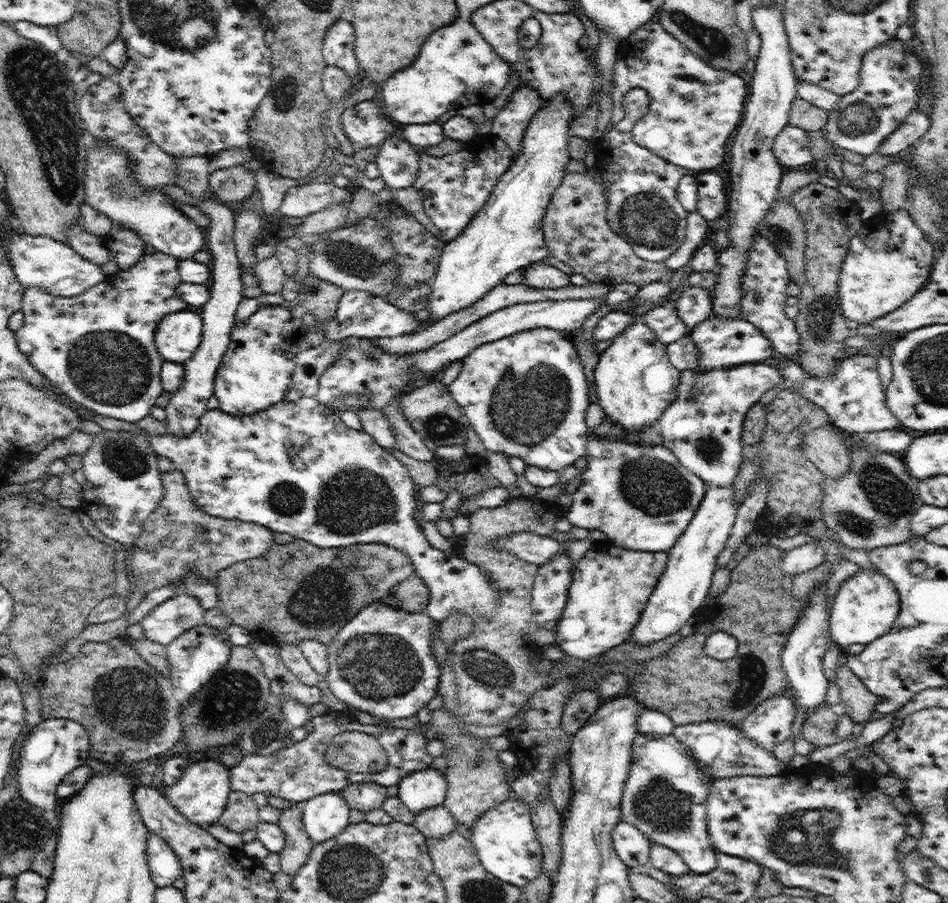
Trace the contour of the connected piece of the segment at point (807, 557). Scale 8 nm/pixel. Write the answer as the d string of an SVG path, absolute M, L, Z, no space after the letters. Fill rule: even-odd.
M818 543L803 544L794 550L785 551L781 560L781 569L784 574L794 576L820 566L820 563L826 559L828 556L822 545Z

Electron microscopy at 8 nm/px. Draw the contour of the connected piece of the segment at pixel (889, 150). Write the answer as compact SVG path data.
M915 108L898 127L898 130L884 139L884 143L879 148L880 154L886 156L898 155L899 152L914 145L918 139L922 138L928 132L930 125L928 115Z

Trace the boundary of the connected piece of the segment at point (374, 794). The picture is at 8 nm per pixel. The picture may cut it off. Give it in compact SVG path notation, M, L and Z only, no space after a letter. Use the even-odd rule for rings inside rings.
M359 782L349 784L339 791L352 810L366 814L383 806L388 798L386 787L377 782Z

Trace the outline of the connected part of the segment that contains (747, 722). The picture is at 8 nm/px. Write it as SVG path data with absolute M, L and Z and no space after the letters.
M790 690L779 692L771 699L759 704L740 723L741 731L765 749L773 750L784 739L791 736L796 709Z

